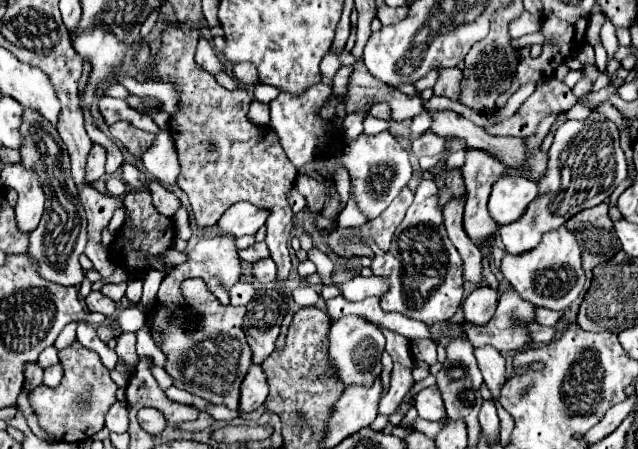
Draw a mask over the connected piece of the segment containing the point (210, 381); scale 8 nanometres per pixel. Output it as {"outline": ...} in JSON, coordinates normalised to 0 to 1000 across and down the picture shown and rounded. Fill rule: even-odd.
{"outline":[[[313,619],[288,624],[282,633],[282,650],[288,664],[282,690],[260,695],[257,686],[238,686],[235,695],[229,695],[229,713],[257,748],[254,766],[248,771],[260,793],[257,824],[270,837],[276,864],[313,882],[332,900],[351,900],[370,913],[376,886],[376,855],[392,820],[392,784],[379,735],[386,686],[345,682]],[[301,708],[313,717],[304,739],[301,731],[295,731],[295,717],[301,717]]]}

